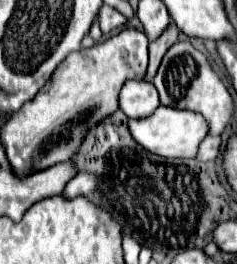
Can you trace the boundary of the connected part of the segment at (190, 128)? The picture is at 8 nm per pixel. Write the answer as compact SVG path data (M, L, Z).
M158 107L152 115L144 119L128 119L128 129L132 139L142 145L146 151L168 157L168 159L186 159L186 157L196 157L198 143L206 137L208 127L206 121L192 111L176 111L172 107Z

